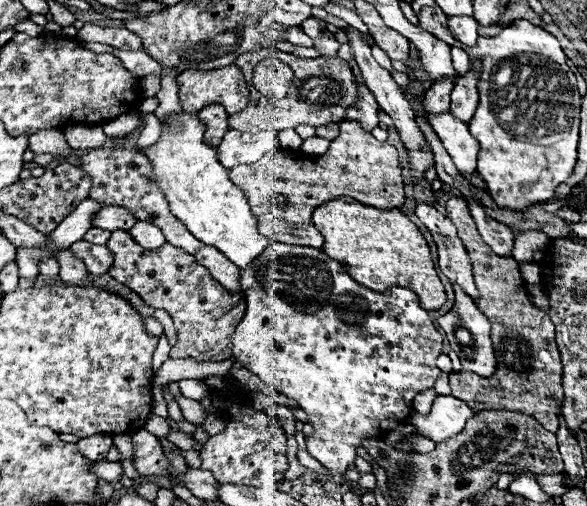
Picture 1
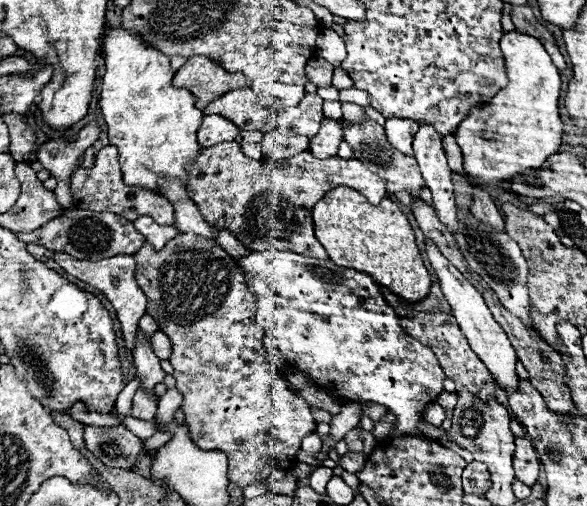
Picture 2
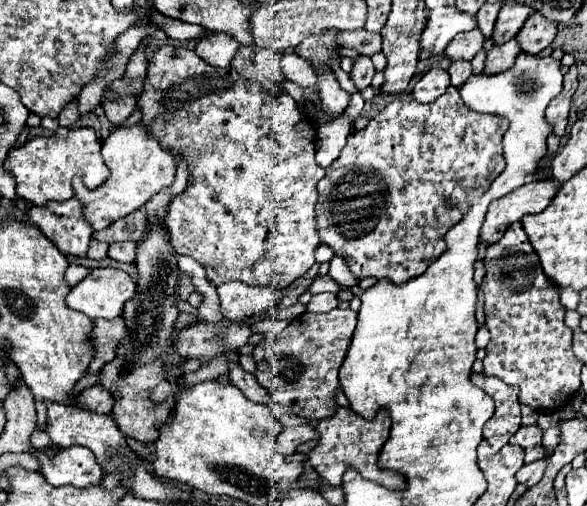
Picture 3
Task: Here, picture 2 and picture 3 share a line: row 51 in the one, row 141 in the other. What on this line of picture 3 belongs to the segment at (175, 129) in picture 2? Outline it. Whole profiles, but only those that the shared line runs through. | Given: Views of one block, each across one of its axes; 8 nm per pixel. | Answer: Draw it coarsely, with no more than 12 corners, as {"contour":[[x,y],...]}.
{"contour":[[142,124],[102,142],[110,178],[74,196],[94,230],[174,182],[176,162]]}

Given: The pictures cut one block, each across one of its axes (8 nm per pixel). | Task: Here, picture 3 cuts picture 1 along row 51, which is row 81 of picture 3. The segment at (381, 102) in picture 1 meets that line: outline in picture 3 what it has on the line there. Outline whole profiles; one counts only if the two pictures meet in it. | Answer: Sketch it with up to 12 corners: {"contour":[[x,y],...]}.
{"contour":[[370,56],[352,58],[350,78],[358,90],[370,86]]}

